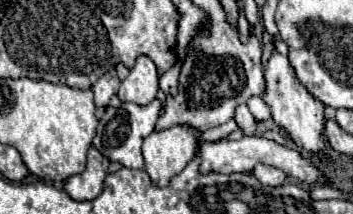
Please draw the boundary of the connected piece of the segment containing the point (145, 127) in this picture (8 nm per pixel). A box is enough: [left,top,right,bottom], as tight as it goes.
[93,99,163,169]

